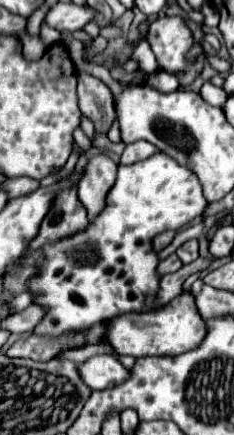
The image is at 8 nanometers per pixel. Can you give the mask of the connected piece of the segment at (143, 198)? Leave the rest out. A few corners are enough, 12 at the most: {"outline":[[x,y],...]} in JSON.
{"outline":[[164,153],[120,165],[26,289],[58,339],[156,311],[152,239],[208,203]]}

